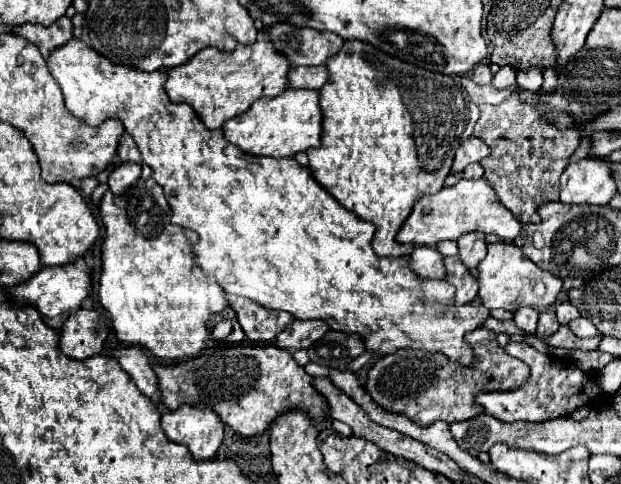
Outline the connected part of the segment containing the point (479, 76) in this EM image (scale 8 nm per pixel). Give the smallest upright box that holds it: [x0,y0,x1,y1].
[471,62,493,84]

